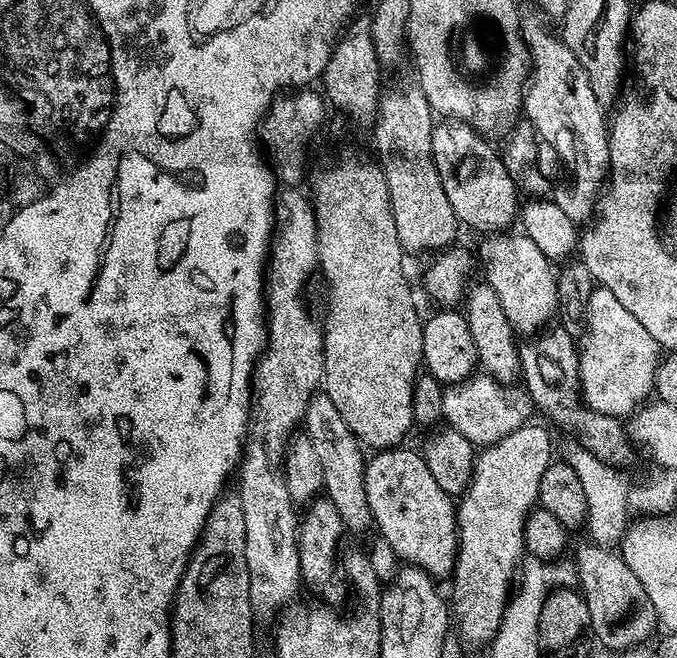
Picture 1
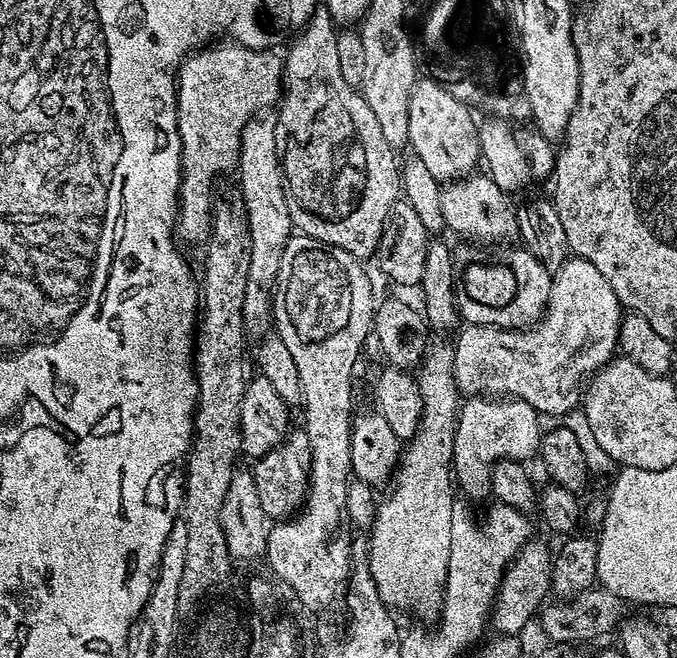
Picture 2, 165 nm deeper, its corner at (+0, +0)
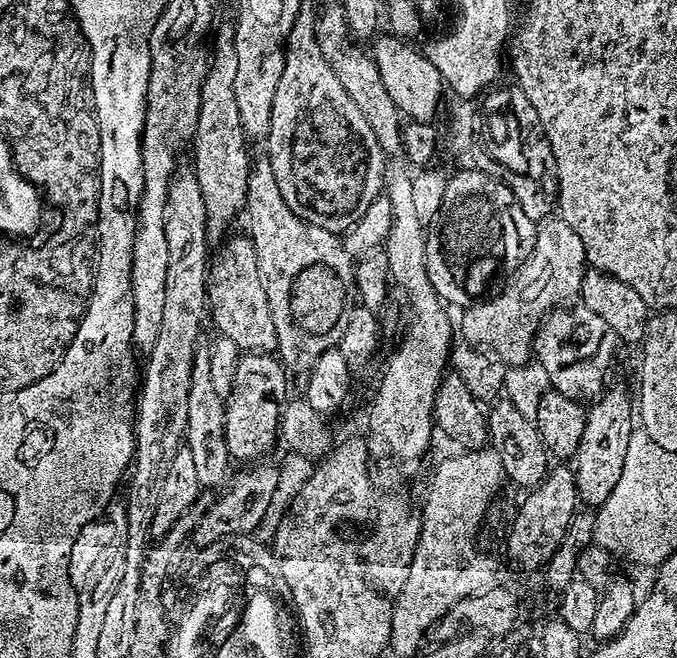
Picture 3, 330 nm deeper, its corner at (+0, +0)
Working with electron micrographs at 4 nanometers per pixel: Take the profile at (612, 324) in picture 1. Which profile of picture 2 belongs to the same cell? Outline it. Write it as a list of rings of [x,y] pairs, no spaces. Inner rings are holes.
[[[568,258],[552,278],[552,297],[548,299],[548,308],[544,311],[543,317],[536,321],[530,328],[495,328],[494,326],[486,326],[485,324],[464,324],[459,329],[460,337],[454,340],[454,378],[456,386],[460,389],[465,397],[486,396],[489,398],[515,398],[517,400],[525,400],[530,402],[530,406],[534,406],[537,412],[550,414],[551,416],[563,417],[568,412],[575,409],[582,400],[582,389],[585,387],[586,381],[593,377],[605,364],[617,355],[618,345],[620,342],[620,322],[622,319],[622,305],[620,299],[614,294],[614,290],[610,290],[610,282],[606,282],[606,278],[602,278],[602,274],[598,271],[598,266],[594,266],[590,262],[579,258]]]

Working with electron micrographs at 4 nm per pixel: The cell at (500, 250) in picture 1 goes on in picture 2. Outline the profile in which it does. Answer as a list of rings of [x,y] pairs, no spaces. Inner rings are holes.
[[[476,174],[441,187],[442,218],[445,229],[457,232],[468,240],[512,240],[517,239],[516,211],[509,193],[504,192],[487,174]]]

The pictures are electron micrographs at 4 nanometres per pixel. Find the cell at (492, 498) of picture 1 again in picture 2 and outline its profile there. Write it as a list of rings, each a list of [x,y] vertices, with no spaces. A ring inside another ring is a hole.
[[[474,396],[461,403],[456,421],[454,446],[452,447],[452,467],[457,485],[464,487],[470,496],[488,496],[492,487],[492,467],[500,460],[518,460],[528,462],[537,455],[540,446],[540,413],[530,402],[515,398],[489,398]]]

